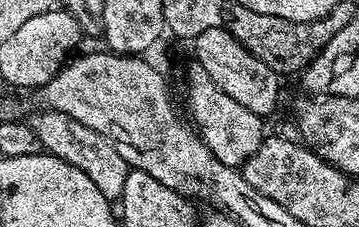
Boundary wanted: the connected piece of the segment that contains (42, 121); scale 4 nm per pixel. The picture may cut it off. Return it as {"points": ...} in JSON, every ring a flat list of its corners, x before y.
{"points":[[41,111,32,118,32,124,36,135,40,139,43,150,51,157,58,157,61,161,67,161,72,167,84,171,92,183,106,196,107,201,114,203,121,198,124,191,124,181,128,179,130,164,123,159,120,151,100,131,92,131,92,127,84,127,84,123,78,123,63,113,53,111]]}

